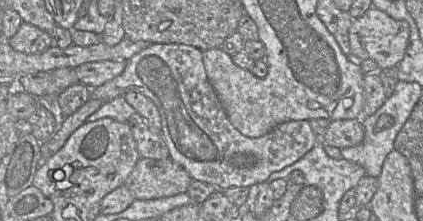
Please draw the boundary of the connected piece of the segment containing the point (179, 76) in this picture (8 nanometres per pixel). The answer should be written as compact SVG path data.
M155 43L126 61L124 71L101 86L91 88L90 98L108 102L128 91L140 92L156 105L162 126L162 135L169 151L169 158L185 169L193 180L216 186L218 190L230 187L250 187L264 182L276 171L301 159L317 141L309 120L292 120L280 123L267 134L250 138L242 135L230 122L216 92L208 81L202 51L179 43Z

